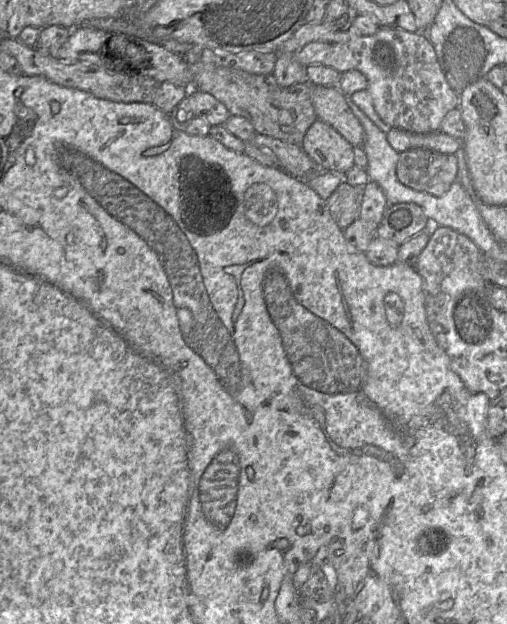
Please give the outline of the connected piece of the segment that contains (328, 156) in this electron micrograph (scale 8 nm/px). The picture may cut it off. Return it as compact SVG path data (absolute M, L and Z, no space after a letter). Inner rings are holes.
M316 119L307 130L302 149L324 172L344 175L354 164L354 147L333 127Z

